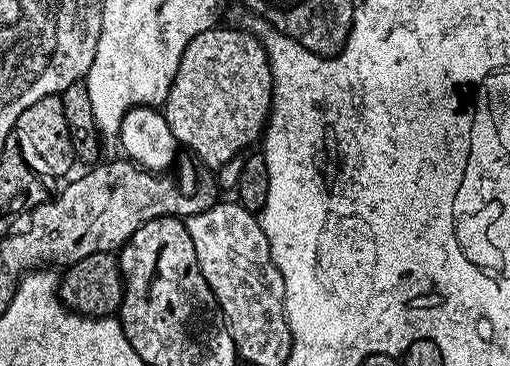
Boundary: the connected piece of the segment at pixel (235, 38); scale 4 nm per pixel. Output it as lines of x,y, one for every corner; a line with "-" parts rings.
222,26
194,36
181,54
177,74
161,111
169,122
169,130
173,130
173,138
177,138
186,151
188,148
192,152
188,153
204,169
223,168
238,152
246,153
246,148
262,137
267,118
271,115
271,63
262,42
250,31
238,32
235,28

